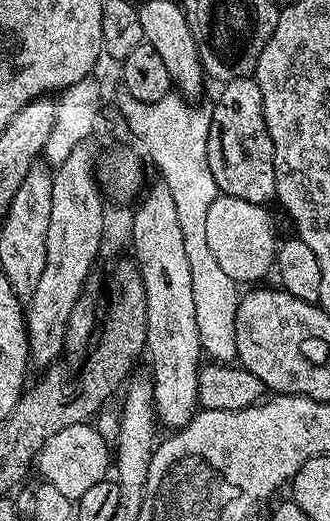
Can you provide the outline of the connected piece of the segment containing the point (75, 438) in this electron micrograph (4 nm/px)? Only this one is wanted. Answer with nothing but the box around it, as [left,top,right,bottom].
[37,422,113,501]

